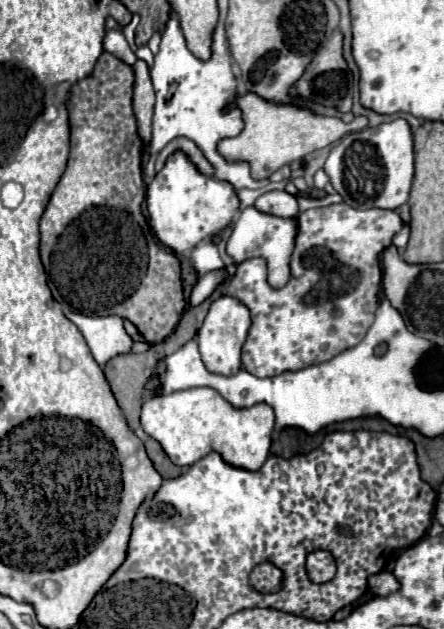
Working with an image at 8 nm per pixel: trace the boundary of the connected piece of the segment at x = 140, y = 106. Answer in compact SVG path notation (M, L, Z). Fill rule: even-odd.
M139 62L139 88L133 92L133 112L137 118L137 130L143 140L143 144L149 144L151 140L151 116L153 116L153 104L155 104L155 92L149 76L147 62Z

